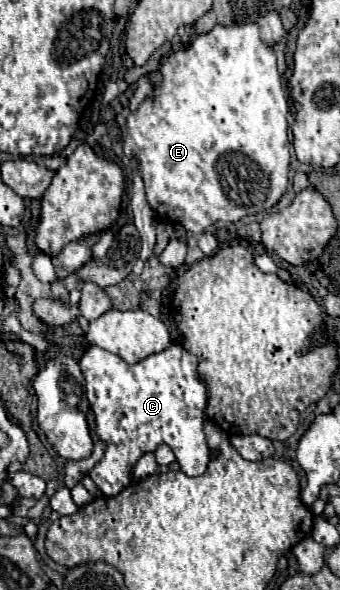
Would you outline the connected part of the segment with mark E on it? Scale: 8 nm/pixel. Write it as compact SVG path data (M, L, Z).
M257 22L249 24L231 24L231 26L215 26L207 34L197 34L191 42L189 48L173 52L161 66L161 82L149 92L145 98L145 104L137 108L137 112L129 112L127 116L127 136L123 142L125 156L133 160L137 156L137 164L141 164L141 178L145 184L145 196L149 206L159 214L161 222L171 222L171 224L181 224L189 232L203 232L203 228L211 226L213 222L237 222L243 216L263 212L279 202L283 192L287 190L287 172L289 172L289 140L287 140L287 100L285 92L281 86L281 76L277 72L275 64L275 54L269 46L265 46L259 40L259 28Z

